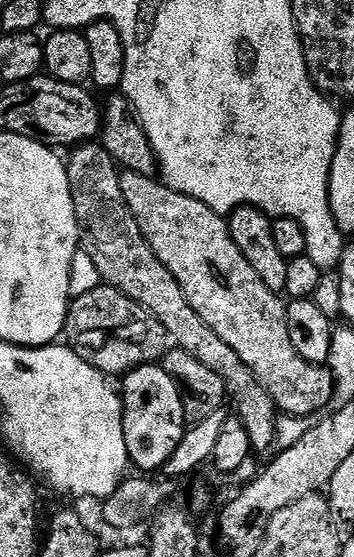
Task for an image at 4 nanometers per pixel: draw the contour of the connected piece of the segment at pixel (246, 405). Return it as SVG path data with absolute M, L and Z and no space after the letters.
M99 143L77 145L67 158L68 182L74 203L76 226L80 228L79 248L90 255L100 272L103 284L122 291L134 303L138 303L168 332L169 338L179 348L190 351L198 363L206 363L214 375L222 375L222 383L231 412L246 427L246 435L250 435L250 443L257 454L264 453L275 441L278 441L278 410L269 395L258 383L254 371L234 355L233 349L222 339L218 339L215 331L210 331L206 323L202 323L202 315L190 307L182 287L178 287L178 279L166 271L166 267L154 255L154 251L146 243L130 207L126 207L126 199L122 199L121 170L114 159Z

